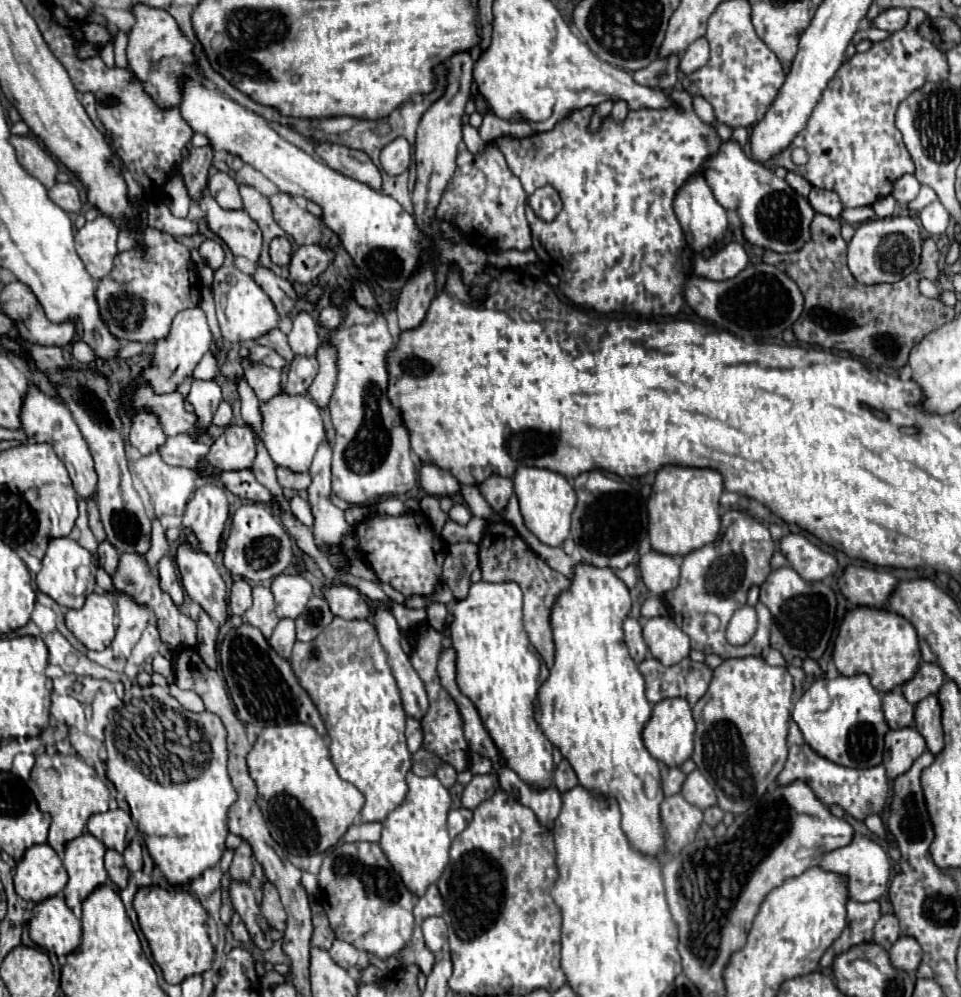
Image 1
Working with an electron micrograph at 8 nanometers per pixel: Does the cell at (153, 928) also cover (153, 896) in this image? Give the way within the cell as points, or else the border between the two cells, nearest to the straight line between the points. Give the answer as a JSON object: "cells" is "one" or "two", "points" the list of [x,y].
{"cells":"one","points":[[161,912]]}

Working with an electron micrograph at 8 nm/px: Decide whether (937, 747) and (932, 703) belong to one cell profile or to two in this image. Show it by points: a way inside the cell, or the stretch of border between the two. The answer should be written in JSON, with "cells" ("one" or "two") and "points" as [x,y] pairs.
{"cells":"one","points":[[936,723]]}

